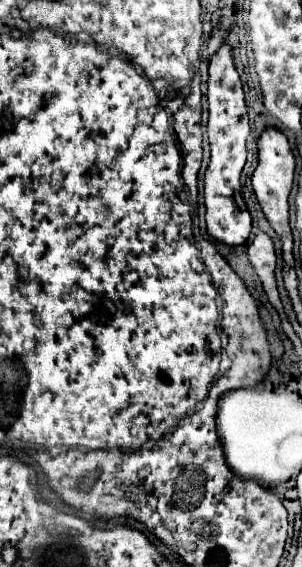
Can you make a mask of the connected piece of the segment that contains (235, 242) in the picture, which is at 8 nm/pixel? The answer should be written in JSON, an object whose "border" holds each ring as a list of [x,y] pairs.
{"border":[[[224,44],[212,58],[210,58],[210,80],[208,80],[208,138],[212,148],[212,158],[204,176],[204,202],[206,202],[206,228],[208,234],[226,246],[240,246],[246,242],[252,222],[248,210],[240,210],[234,202],[234,194],[240,192],[240,172],[246,164],[246,138],[250,134],[250,120],[244,104],[244,92],[240,76],[232,62],[230,46]]]}

